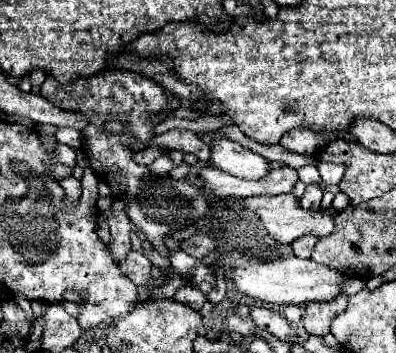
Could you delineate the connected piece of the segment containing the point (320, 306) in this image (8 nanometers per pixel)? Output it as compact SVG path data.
M341 293L333 301L313 301L305 305L303 313L303 327L307 329L309 335L327 335L329 333L329 323L333 315L339 315L347 307L347 295Z

